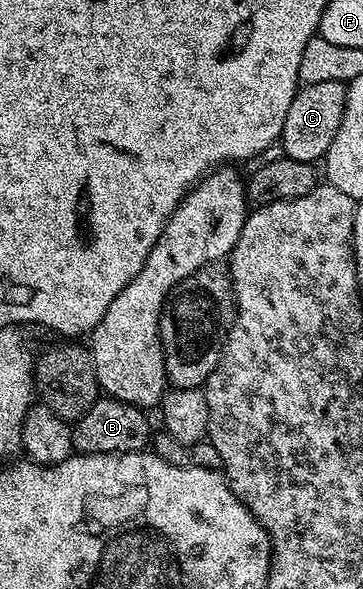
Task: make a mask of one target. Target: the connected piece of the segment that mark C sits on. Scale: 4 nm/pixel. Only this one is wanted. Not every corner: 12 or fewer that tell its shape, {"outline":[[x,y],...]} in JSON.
{"outline":[[347,84],[299,86],[280,140],[317,164],[344,117]]}

